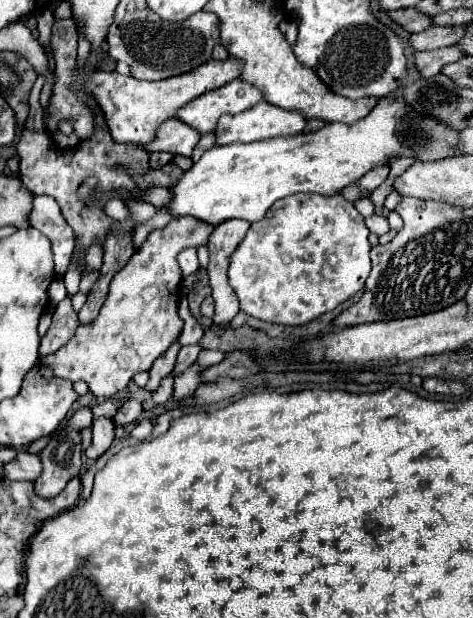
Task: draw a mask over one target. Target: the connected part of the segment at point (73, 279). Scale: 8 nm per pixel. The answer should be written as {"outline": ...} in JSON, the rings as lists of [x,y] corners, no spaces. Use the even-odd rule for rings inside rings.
{"outline":[[[70,265],[66,275],[64,275],[64,283],[66,283],[68,295],[76,295],[78,293],[78,285],[80,285],[80,267]]]}

